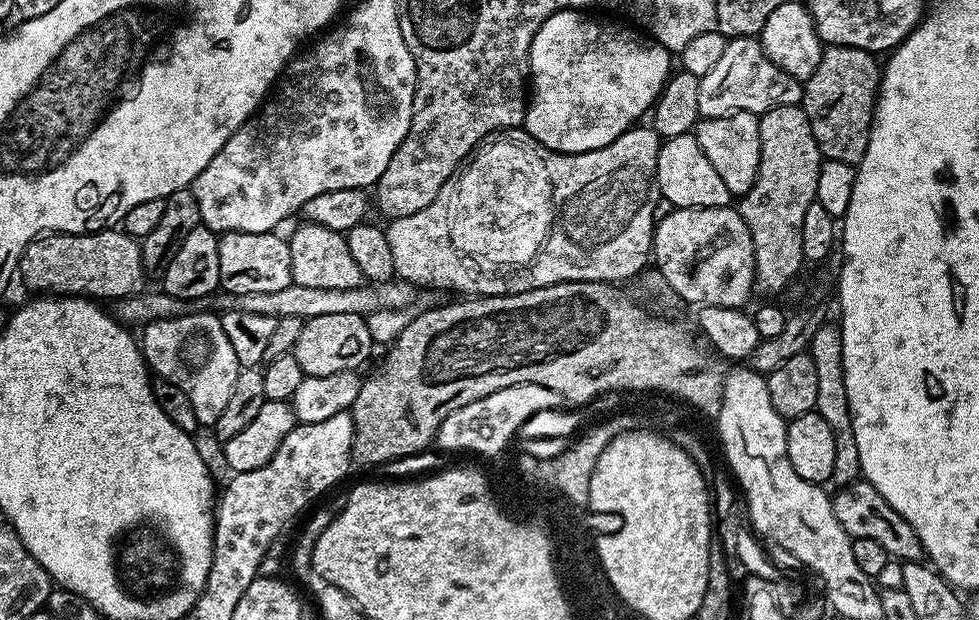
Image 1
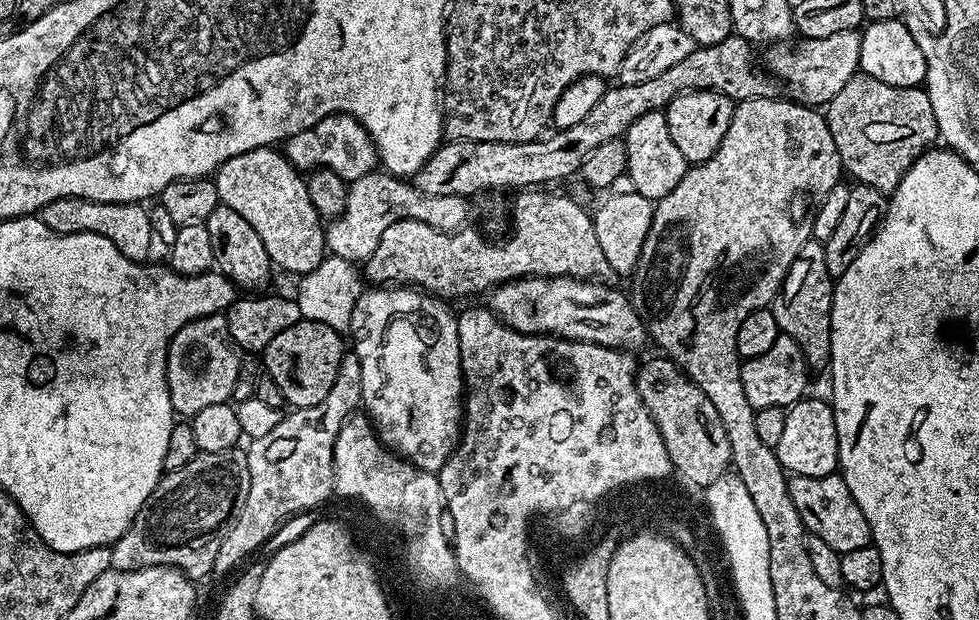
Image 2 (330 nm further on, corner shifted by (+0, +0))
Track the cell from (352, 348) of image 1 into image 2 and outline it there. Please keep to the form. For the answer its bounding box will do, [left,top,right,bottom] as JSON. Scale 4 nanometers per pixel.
[262,318,345,409]

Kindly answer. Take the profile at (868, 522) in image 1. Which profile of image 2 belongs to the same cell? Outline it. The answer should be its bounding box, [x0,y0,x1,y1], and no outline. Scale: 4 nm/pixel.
[788,475,872,552]

